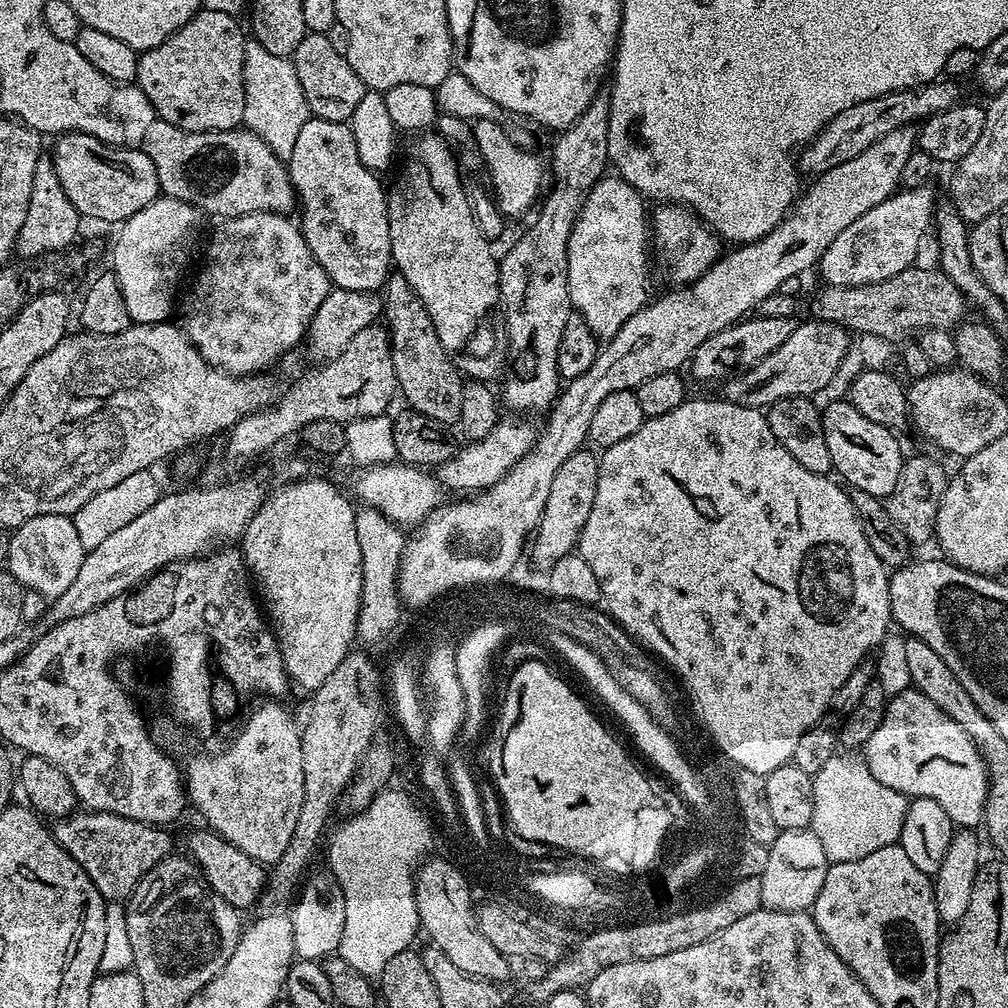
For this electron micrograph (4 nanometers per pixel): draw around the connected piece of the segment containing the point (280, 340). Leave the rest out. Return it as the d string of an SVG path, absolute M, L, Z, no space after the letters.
M251 212L217 224L220 225L208 240L204 269L188 292L182 327L192 345L216 368L234 376L260 374L291 348L299 344L301 347L318 306L322 306L330 291L330 281L326 270L310 254L310 246L306 246L306 238L295 219L279 212Z

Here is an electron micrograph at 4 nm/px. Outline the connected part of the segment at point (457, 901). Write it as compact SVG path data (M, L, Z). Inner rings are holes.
M425 859L423 863L415 869L416 878L416 905L418 906L418 916L423 935L428 935L436 943L436 948L449 960L455 971L464 973L465 976L482 978L493 982L501 982L511 974L512 968L509 957L502 955L495 946L482 934L482 930L476 921L477 905L472 905L472 888L468 885L468 880L451 864L448 860Z

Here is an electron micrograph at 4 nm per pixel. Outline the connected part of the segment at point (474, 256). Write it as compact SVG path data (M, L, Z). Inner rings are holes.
M420 134L415 137L417 140L409 146L408 153L404 156L404 165L400 168L400 181L393 188L390 188L390 191L387 193L392 262L395 271L402 278L406 278L406 282L410 282L410 286L414 290L414 294L418 294L422 306L426 306L426 314L430 314L430 322L434 322L434 330L438 334L438 342L442 342L444 349L452 355L452 361L456 369L465 377L488 382L491 381L490 378L496 371L498 371L497 373L501 371L502 365L506 360L503 351L500 351L501 353L496 352L496 347L499 344L501 347L502 344L502 332L498 327L497 316L498 309L500 308L500 266L497 257L495 255L492 257L493 245L482 234L482 230L478 230L478 222L474 218L470 192L467 187L464 189L464 180L460 177L460 168L456 165L456 156L452 153L451 146L442 137L430 135L432 134Z

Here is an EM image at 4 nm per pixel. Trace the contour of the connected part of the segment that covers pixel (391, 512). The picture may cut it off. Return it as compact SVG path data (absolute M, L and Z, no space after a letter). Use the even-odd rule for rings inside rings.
M403 462L373 464L365 467L356 480L355 499L361 505L378 508L391 520L405 529L412 530L423 524L427 516L442 504L440 492L442 485L435 475L429 474L423 467L409 466Z

